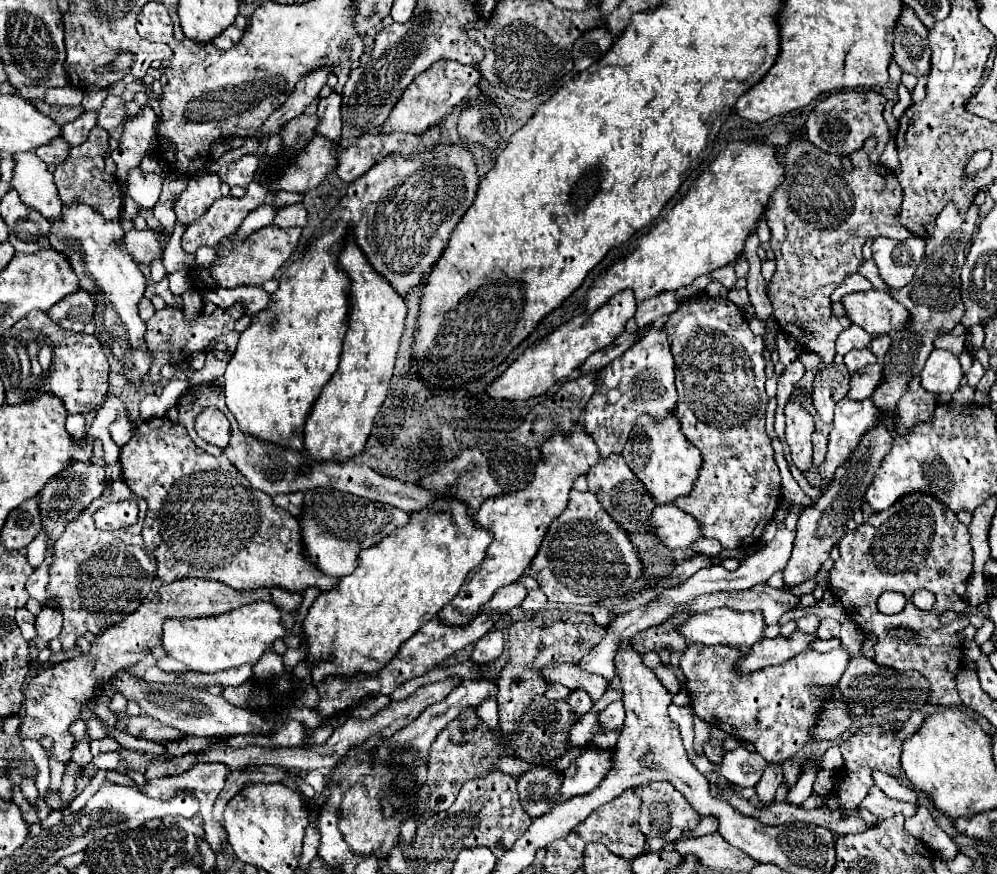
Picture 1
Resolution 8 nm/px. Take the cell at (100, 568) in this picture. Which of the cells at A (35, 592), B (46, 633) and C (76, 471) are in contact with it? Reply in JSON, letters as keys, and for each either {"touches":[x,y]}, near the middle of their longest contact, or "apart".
{"A":{"touches":[48,574]},"B":{"touches":[59,614]},"C":{"touches":[58,538]}}

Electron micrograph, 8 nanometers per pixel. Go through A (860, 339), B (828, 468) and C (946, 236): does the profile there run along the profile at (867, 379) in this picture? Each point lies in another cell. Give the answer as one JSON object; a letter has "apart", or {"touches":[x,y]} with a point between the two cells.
{"A":"apart","B":{"touches":[856,400]},"C":{"touches":[879,378]}}

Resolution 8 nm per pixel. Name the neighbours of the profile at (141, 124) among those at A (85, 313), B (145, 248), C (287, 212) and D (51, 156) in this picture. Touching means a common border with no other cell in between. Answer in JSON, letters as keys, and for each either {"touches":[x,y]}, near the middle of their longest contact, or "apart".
{"A":"apart","B":"apart","C":"apart","D":"apart"}

